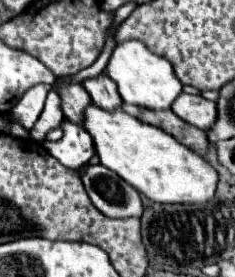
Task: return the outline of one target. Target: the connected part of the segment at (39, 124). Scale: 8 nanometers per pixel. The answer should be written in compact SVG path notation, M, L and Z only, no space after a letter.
M52 90L52 92L48 94L48 98L46 98L46 106L44 106L40 118L36 120L34 128L30 130L30 138L36 140L36 142L40 142L40 144L44 144L44 142L46 142L46 134L48 134L50 130L58 128L58 126L62 124L62 120L64 120L64 114L62 114L62 110L60 110L60 98L58 98L58 94Z

